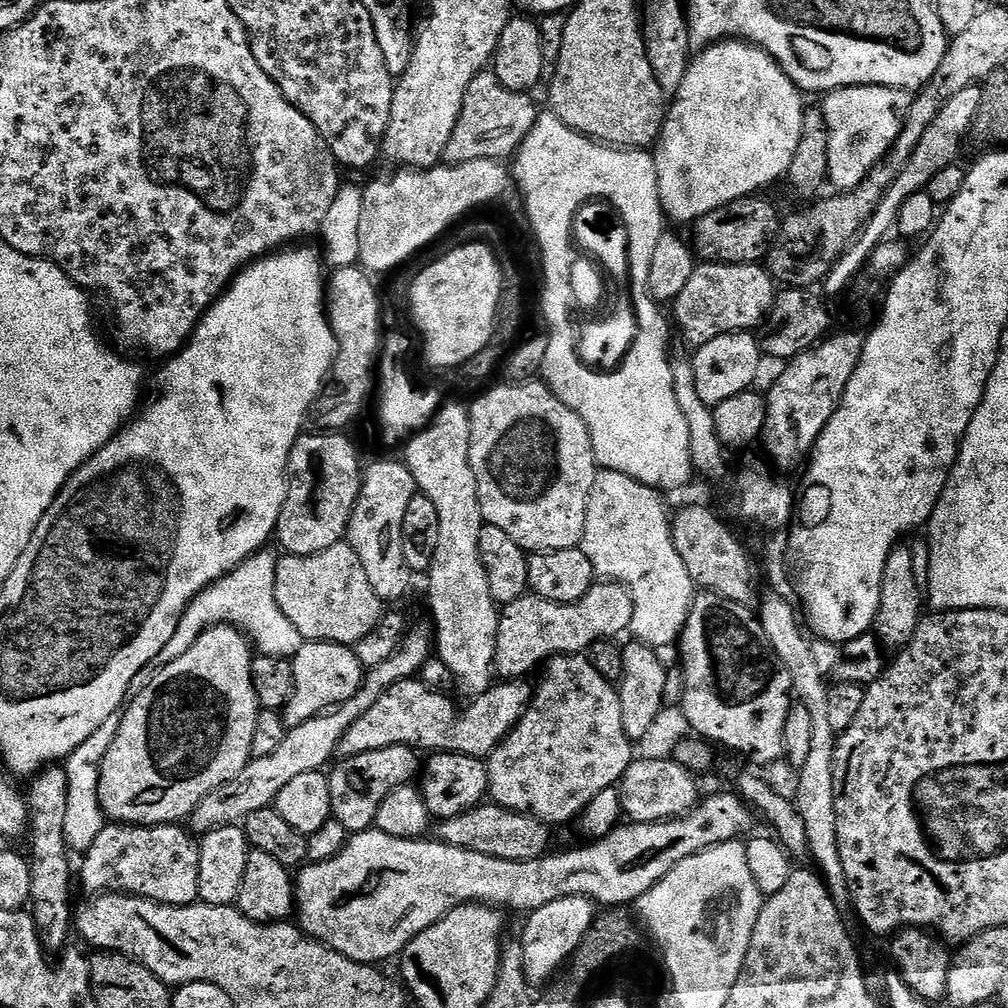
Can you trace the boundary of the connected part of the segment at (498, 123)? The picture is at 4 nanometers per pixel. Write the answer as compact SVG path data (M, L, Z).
M493 71L480 72L467 87L459 120L444 152L445 163L455 166L476 160L502 162L508 156L513 157L531 132L540 113L532 98L527 93L512 92L503 87Z

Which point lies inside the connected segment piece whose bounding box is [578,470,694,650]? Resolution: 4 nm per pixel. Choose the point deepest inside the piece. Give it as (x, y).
(628, 538)

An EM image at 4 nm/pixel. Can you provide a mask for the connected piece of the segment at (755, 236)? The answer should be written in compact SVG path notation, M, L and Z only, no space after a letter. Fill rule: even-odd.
M753 194L747 198L736 198L729 202L726 206L722 206L718 210L714 210L710 214L701 216L699 220L695 221L694 229L696 228L696 233L693 234L692 240L696 243L694 245L694 252L701 261L711 262L713 264L760 264L761 261L769 255L770 249L773 247L774 241L777 239L778 231L778 218L776 220L776 208L768 200L759 200L761 197L759 195Z

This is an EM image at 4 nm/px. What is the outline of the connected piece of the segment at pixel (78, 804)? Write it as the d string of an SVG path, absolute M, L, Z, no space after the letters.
M112 717L98 728L78 748L68 757L64 769L68 775L68 792L67 792L67 812L66 812L66 830L67 842L69 847L77 853L88 851L94 844L94 839L106 827L106 817L101 810L100 799L98 798L98 786L100 785L101 764L105 760L106 752L117 736L117 726L119 719Z

